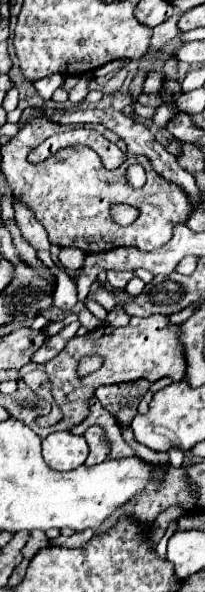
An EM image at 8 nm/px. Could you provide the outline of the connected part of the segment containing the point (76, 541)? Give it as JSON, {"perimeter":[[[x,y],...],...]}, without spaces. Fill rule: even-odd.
{"perimeter":[[[86,529],[86,531],[80,531],[80,533],[74,533],[72,537],[56,537],[50,541],[50,545],[60,545],[60,547],[68,547],[68,549],[74,549],[74,547],[84,547],[92,537],[96,537],[100,533],[94,533],[94,529]]]}

